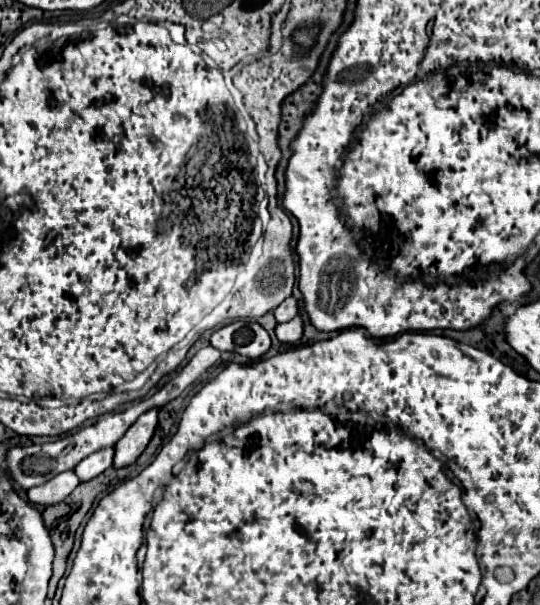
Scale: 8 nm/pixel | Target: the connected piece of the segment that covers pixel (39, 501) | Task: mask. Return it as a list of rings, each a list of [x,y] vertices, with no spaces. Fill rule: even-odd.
[[[75,471],[59,473],[59,477],[53,477],[49,483],[39,485],[35,489],[27,491],[27,499],[37,507],[55,505],[67,499],[67,495],[79,485],[79,479],[75,477]]]

